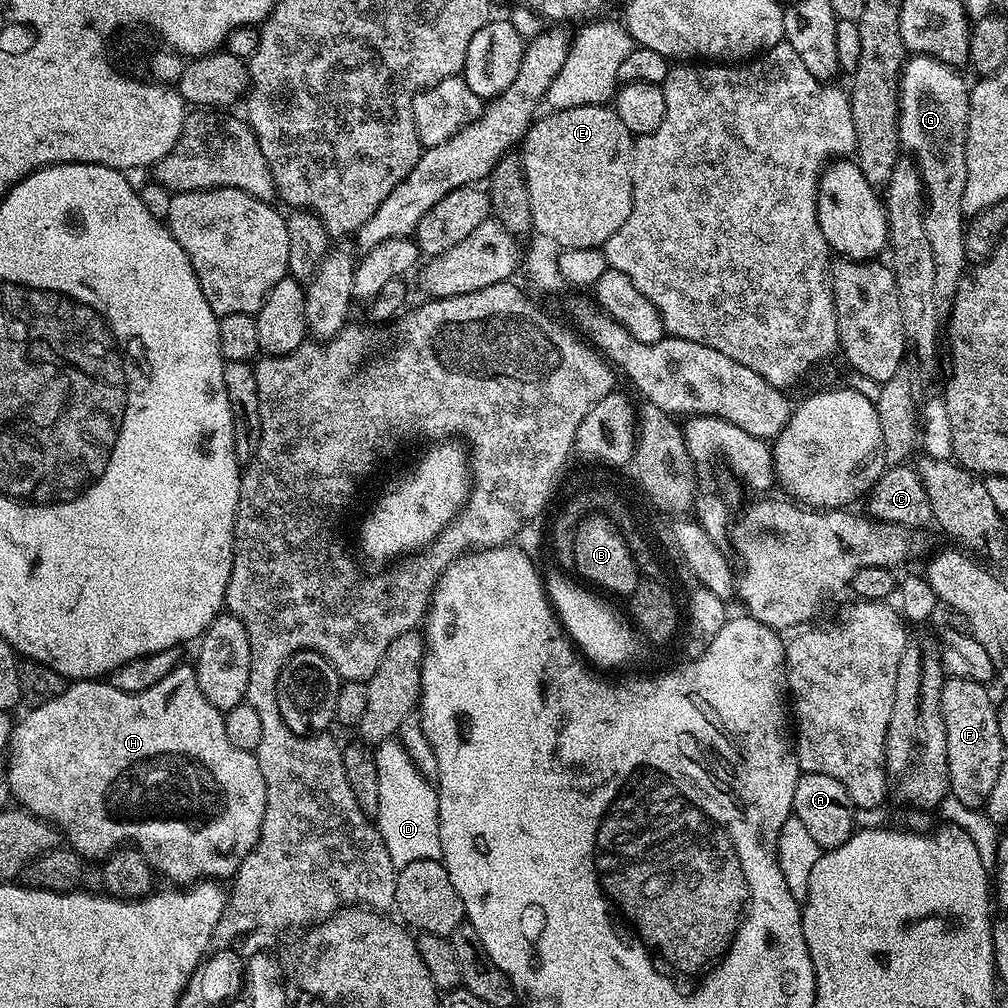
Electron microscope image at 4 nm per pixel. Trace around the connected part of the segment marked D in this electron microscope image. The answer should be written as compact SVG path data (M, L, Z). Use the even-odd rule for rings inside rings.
M399 739L383 740L375 745L374 759L378 770L378 810L374 823L390 850L390 862L399 870L410 866L410 862L440 860L440 793L429 777L423 776L414 766L410 754L401 746Z

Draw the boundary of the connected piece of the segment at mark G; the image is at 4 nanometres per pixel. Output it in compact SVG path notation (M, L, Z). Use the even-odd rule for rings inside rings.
M909 55L900 71L900 147L915 161L920 180L924 184L926 203L924 226L926 238L930 241L930 254L934 254L934 298L936 309L947 314L952 309L952 299L958 290L960 280L966 271L966 250L964 230L966 217L962 210L962 194L966 186L966 142L968 141L968 98L969 85L959 76L957 69L941 60L929 56Z

